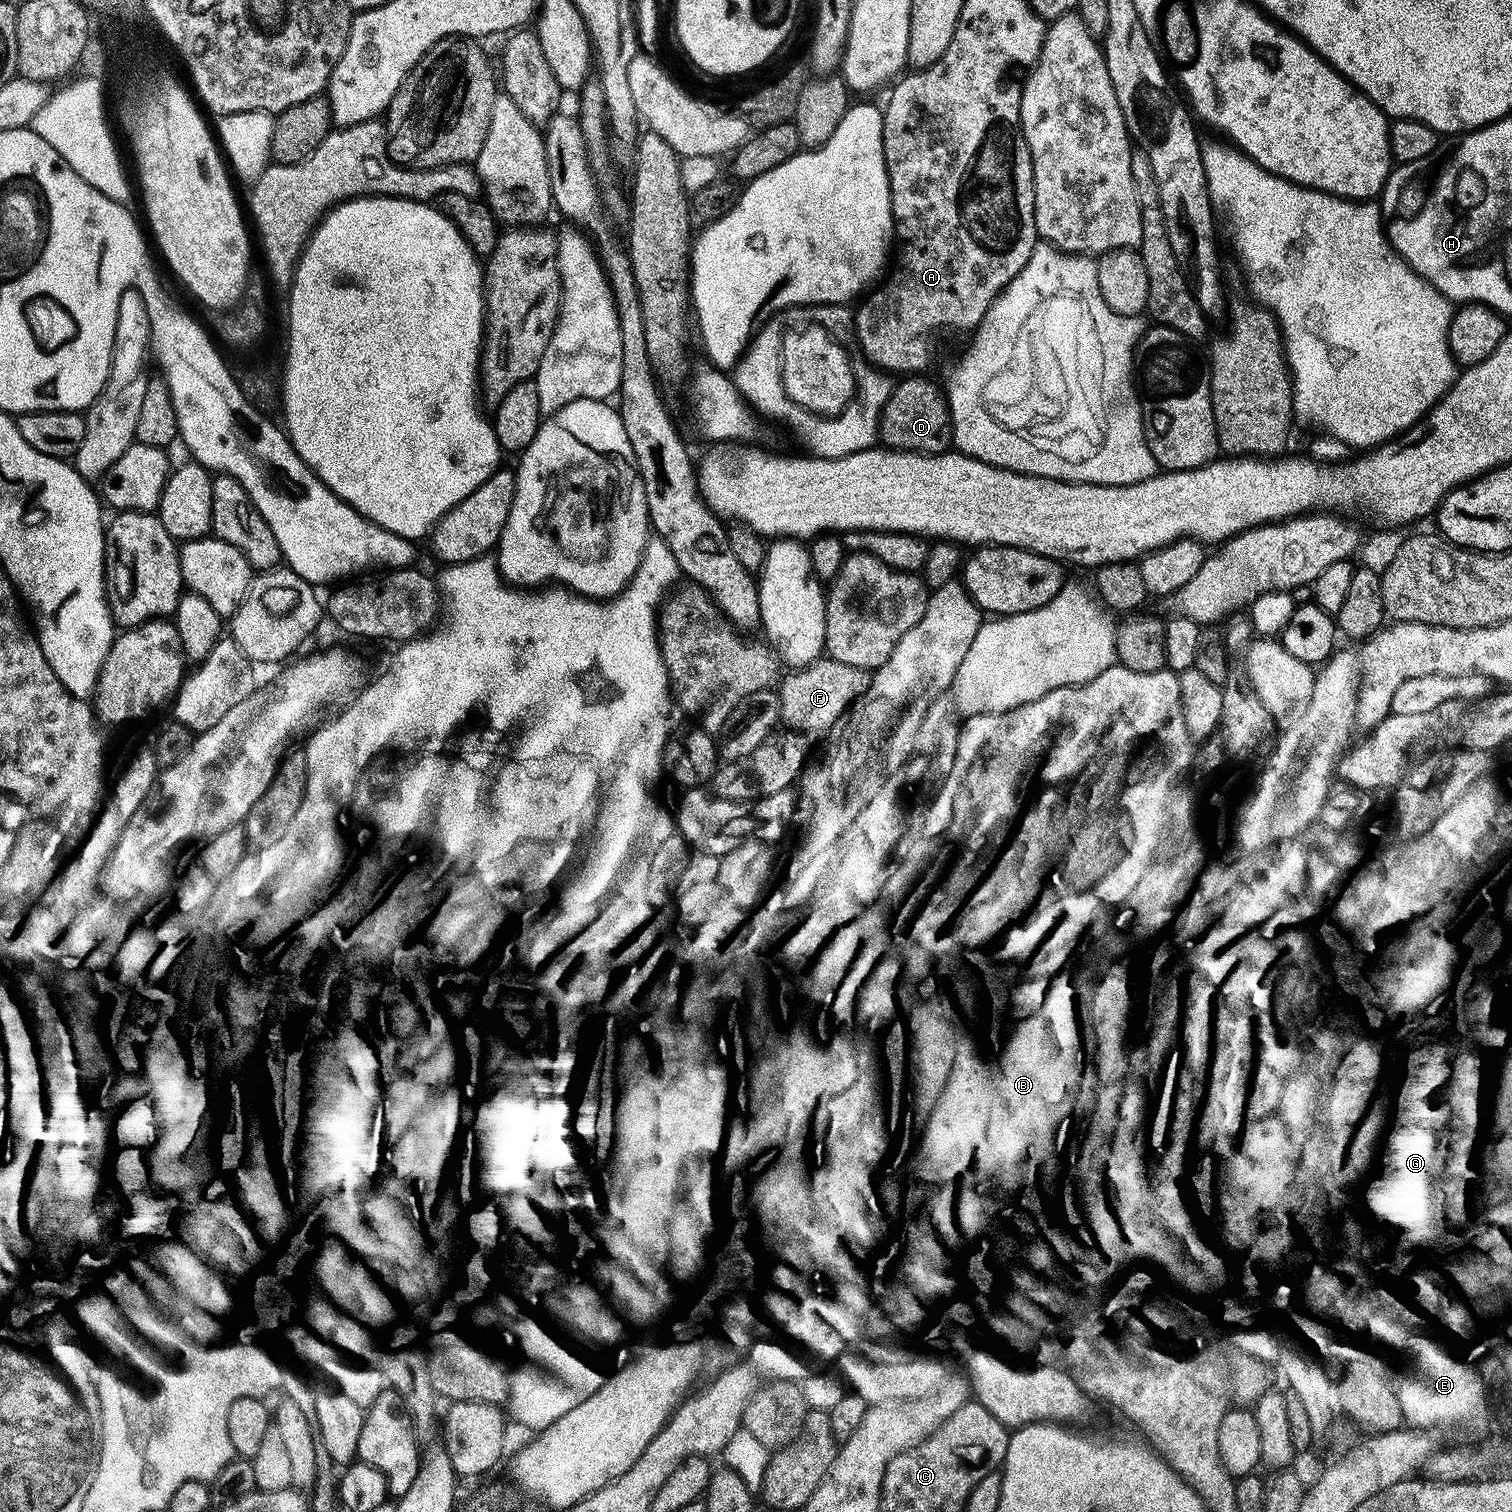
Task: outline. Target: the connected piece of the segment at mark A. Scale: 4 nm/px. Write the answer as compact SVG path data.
M894 244L896 269L887 273L888 281L886 276L879 287L867 293L868 301L854 312L854 335L856 334L865 358L872 363L871 367L888 374L927 373L927 368L934 363L934 357L926 352L928 342L938 340L940 328L976 329L1000 292L1029 262L1035 246L1036 244Z

